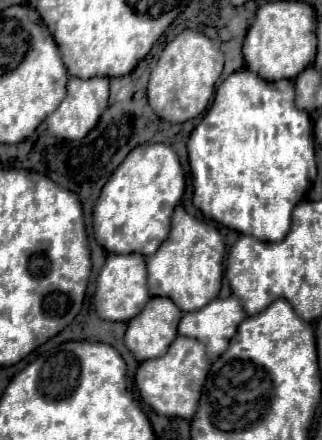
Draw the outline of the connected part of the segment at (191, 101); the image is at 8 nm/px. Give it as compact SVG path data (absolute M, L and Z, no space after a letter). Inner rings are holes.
M194 30L180 32L166 44L156 68L150 74L148 104L162 120L168 122L186 122L200 116L214 96L214 86L222 74L222 66L224 56L216 42Z

